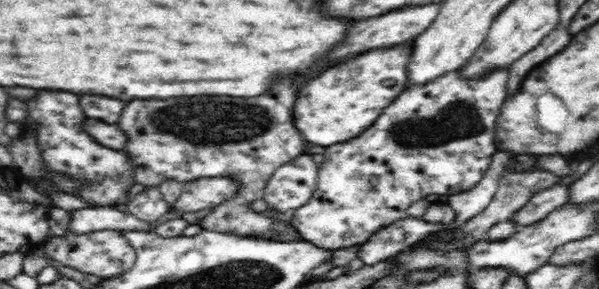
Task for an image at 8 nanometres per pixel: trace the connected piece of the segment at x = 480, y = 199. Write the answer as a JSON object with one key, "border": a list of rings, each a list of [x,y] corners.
{"border":[[[498,150],[494,154],[490,170],[486,172],[484,178],[476,186],[460,194],[449,196],[448,203],[451,204],[454,211],[454,225],[465,224],[467,220],[482,214],[485,208],[490,206],[497,189],[497,180],[504,174],[501,172],[501,168],[510,158],[512,158],[510,150]]]}

